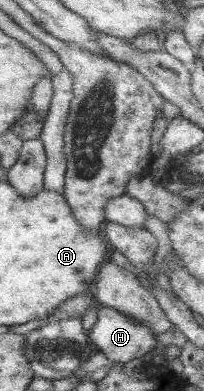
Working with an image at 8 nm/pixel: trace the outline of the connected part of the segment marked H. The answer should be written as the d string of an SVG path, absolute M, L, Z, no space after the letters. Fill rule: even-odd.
M97 305L97 321L93 328L88 332L92 343L96 345L98 351L114 363L128 363L129 360L142 357L156 347L156 337L149 327L144 323L138 323L135 319L120 313L116 309Z

